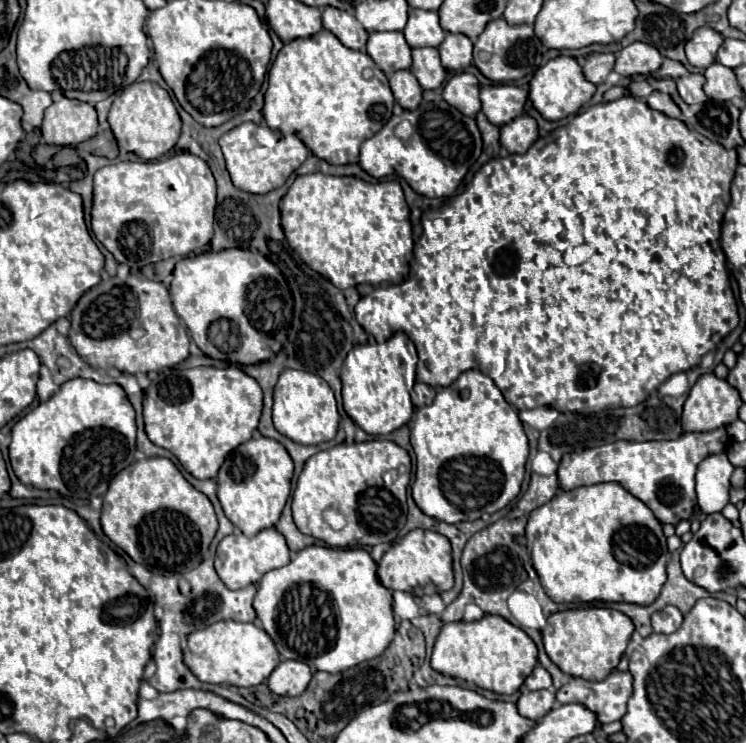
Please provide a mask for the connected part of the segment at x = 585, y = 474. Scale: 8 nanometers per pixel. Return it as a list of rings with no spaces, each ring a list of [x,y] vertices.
[[[726,428],[682,434],[676,440],[660,440],[660,442],[618,440],[612,444],[562,456],[558,466],[558,484],[562,490],[574,490],[588,484],[618,482],[624,490],[642,500],[654,512],[660,524],[676,526],[680,520],[688,520],[696,506],[694,474],[698,464],[710,454],[726,452],[728,446],[730,436]]]

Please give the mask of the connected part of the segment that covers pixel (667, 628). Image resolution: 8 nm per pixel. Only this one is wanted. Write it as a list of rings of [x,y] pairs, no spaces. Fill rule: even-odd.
[[[666,606],[658,612],[654,612],[652,616],[652,628],[654,632],[664,632],[664,634],[672,634],[674,630],[678,630],[682,624],[682,612],[674,606]]]

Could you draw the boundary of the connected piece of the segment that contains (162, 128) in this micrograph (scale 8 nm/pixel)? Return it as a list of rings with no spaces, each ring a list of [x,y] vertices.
[[[134,82],[112,102],[108,114],[110,128],[118,140],[118,146],[126,152],[134,152],[144,160],[154,160],[172,150],[180,136],[180,116],[170,94],[156,82]]]

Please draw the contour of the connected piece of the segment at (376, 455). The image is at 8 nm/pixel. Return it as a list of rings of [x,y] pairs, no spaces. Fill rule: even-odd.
[[[368,440],[358,444],[338,444],[334,448],[322,450],[310,460],[306,460],[304,470],[296,482],[292,494],[292,518],[302,534],[322,540],[330,548],[356,548],[356,546],[376,546],[382,542],[392,542],[406,524],[406,488],[410,482],[410,456],[404,448],[390,440]],[[336,508],[346,518],[342,530],[332,530],[324,520],[324,512]]]

